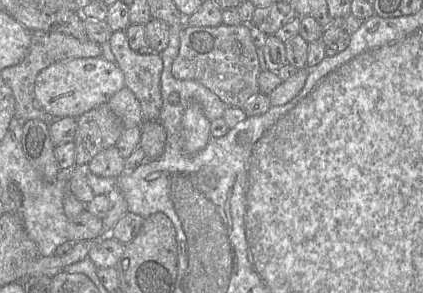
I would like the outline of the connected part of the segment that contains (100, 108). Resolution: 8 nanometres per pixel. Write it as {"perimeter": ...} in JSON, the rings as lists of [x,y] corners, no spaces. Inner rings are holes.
{"perimeter":[[[107,103],[97,105],[77,118],[74,138],[75,163],[87,167],[101,151],[116,146],[125,130],[122,120]]]}

